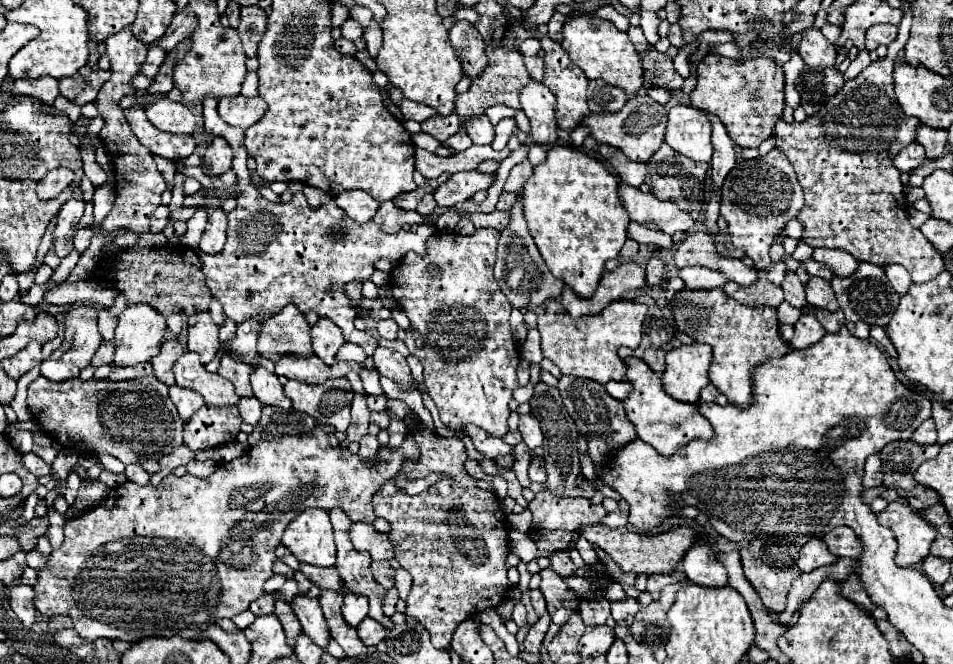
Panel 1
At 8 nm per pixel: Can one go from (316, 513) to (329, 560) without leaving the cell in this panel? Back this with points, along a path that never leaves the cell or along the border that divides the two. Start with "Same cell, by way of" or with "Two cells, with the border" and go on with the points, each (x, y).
Same cell, by way of (316, 551)

